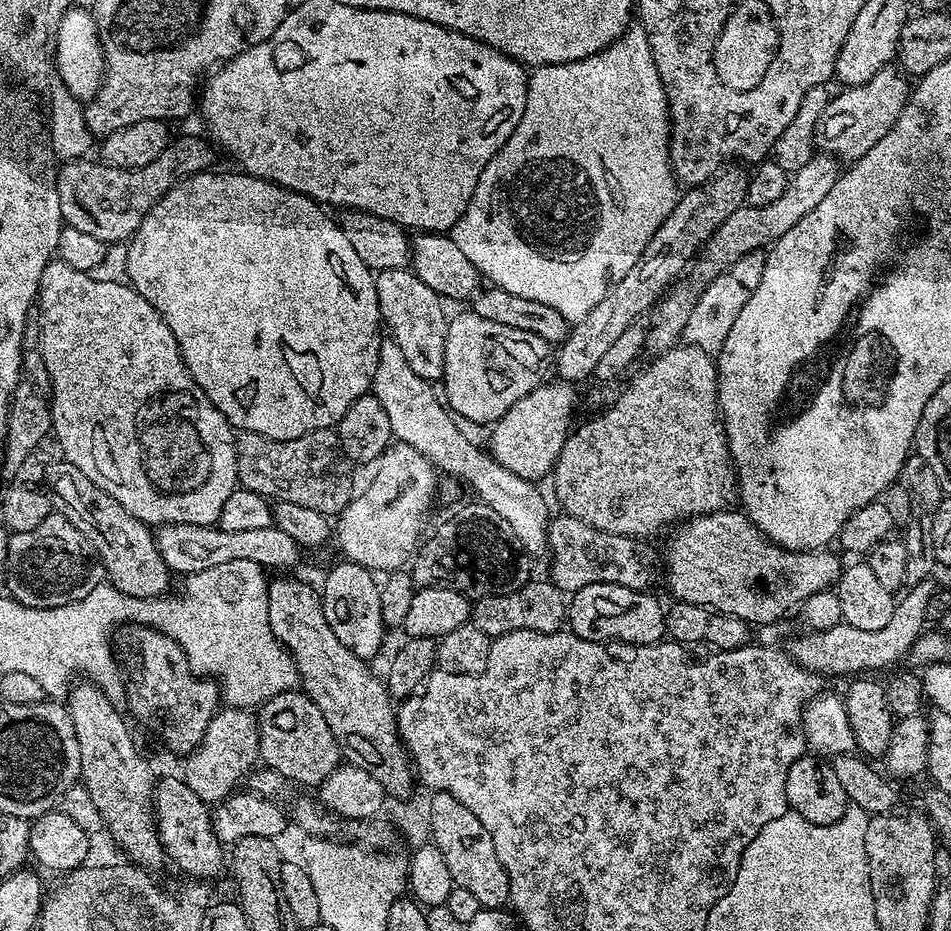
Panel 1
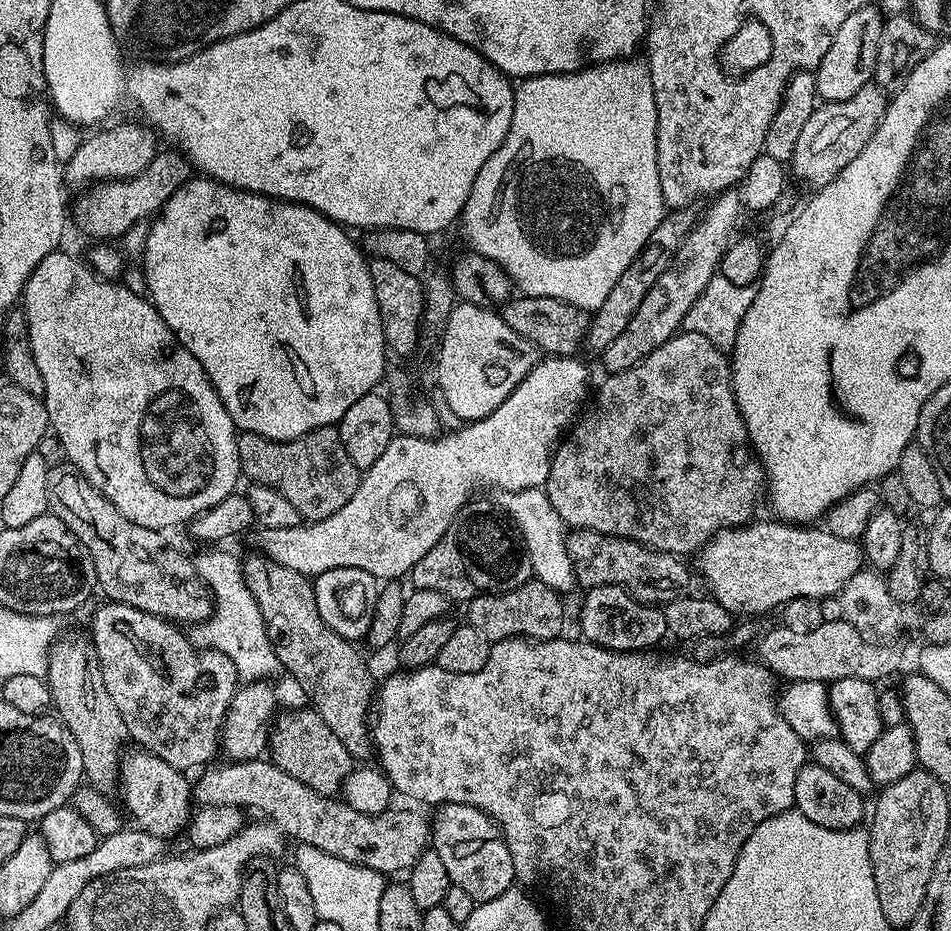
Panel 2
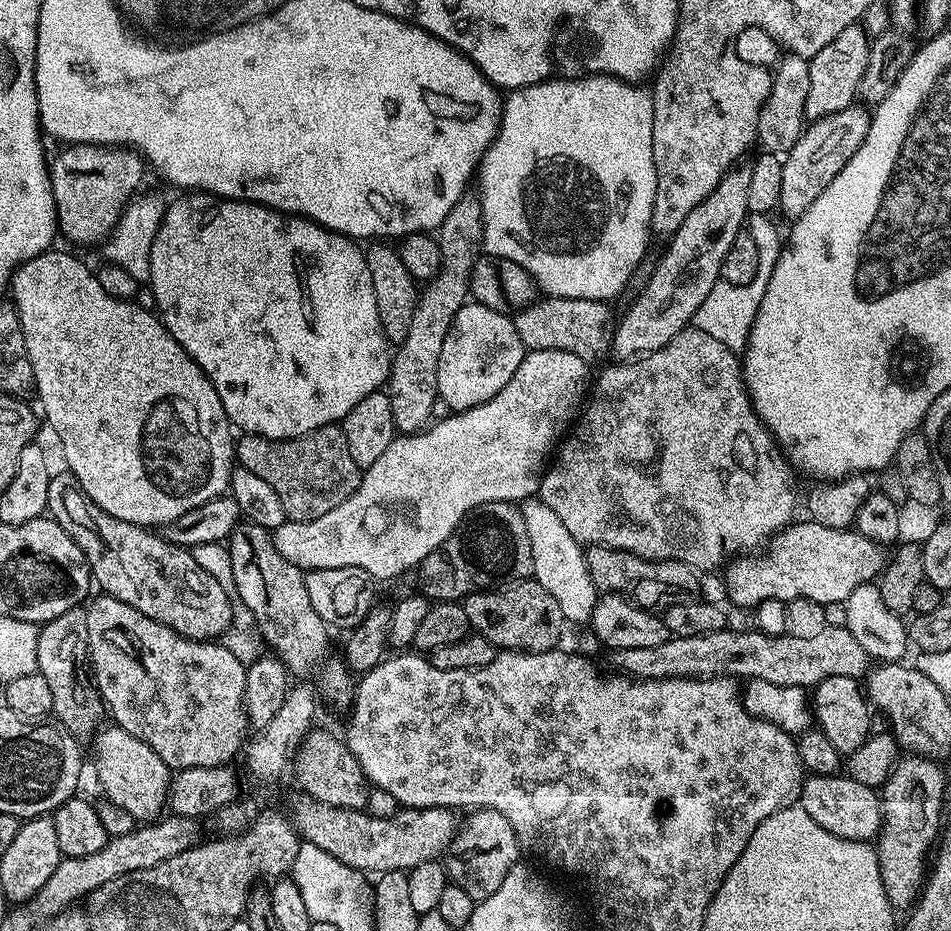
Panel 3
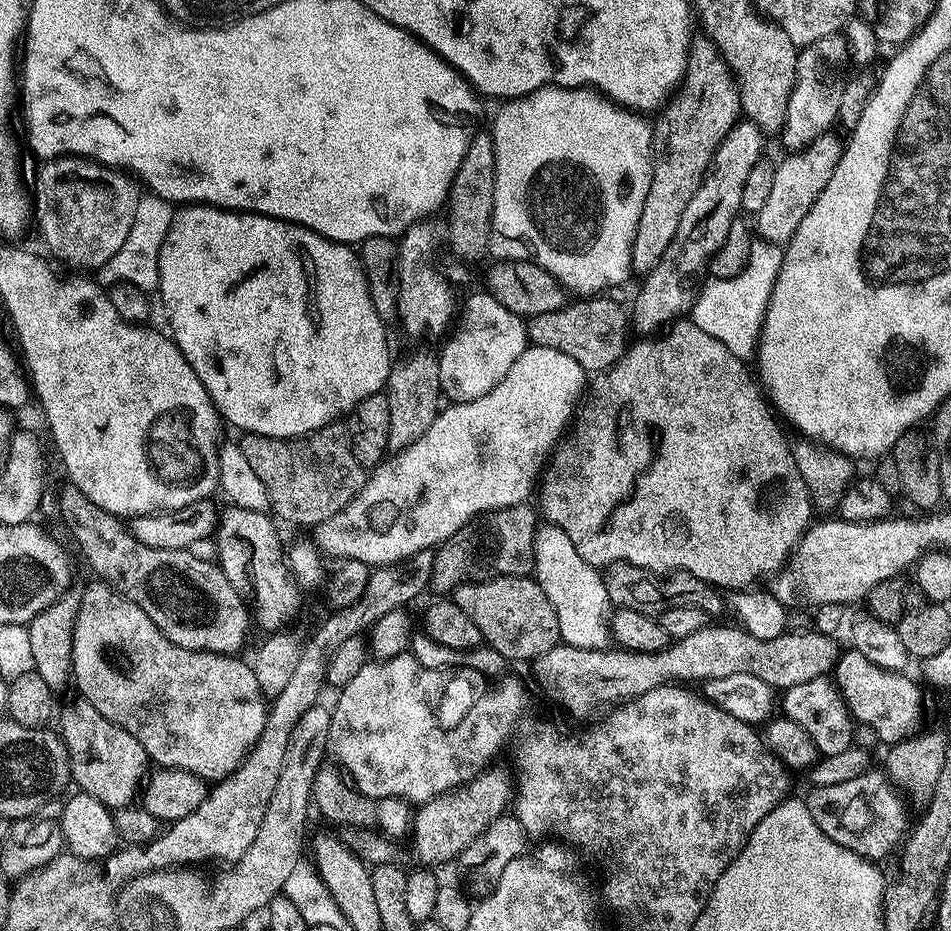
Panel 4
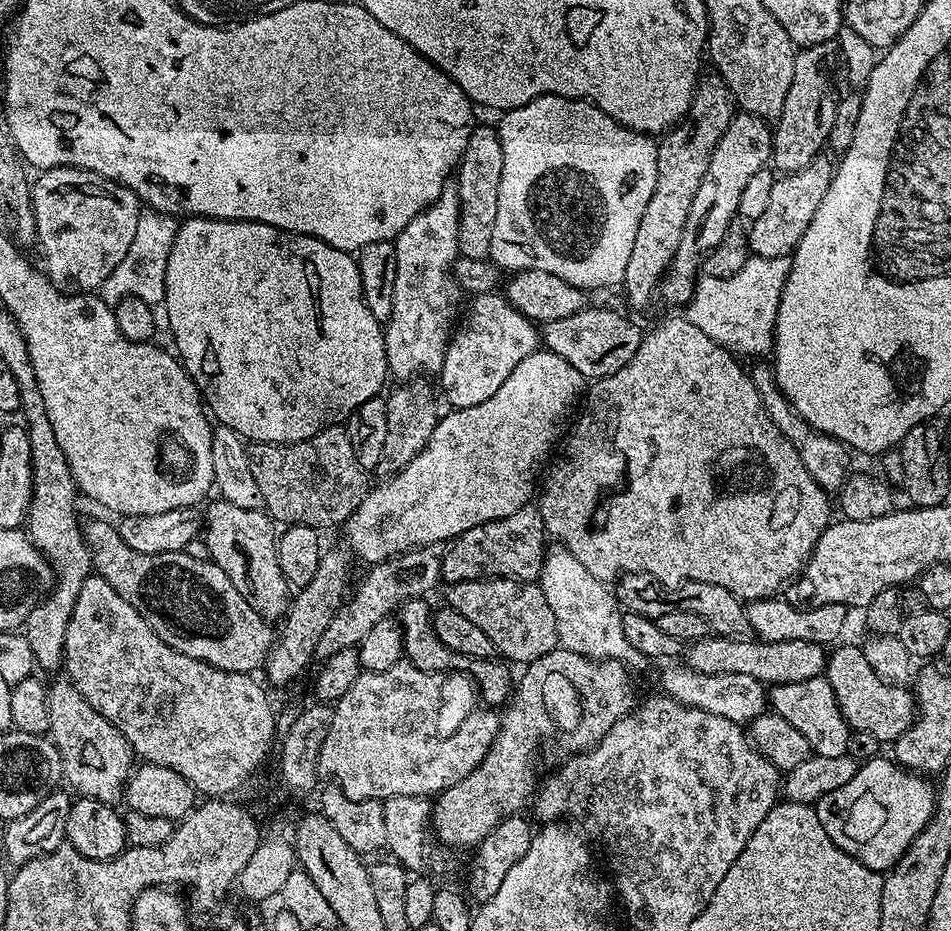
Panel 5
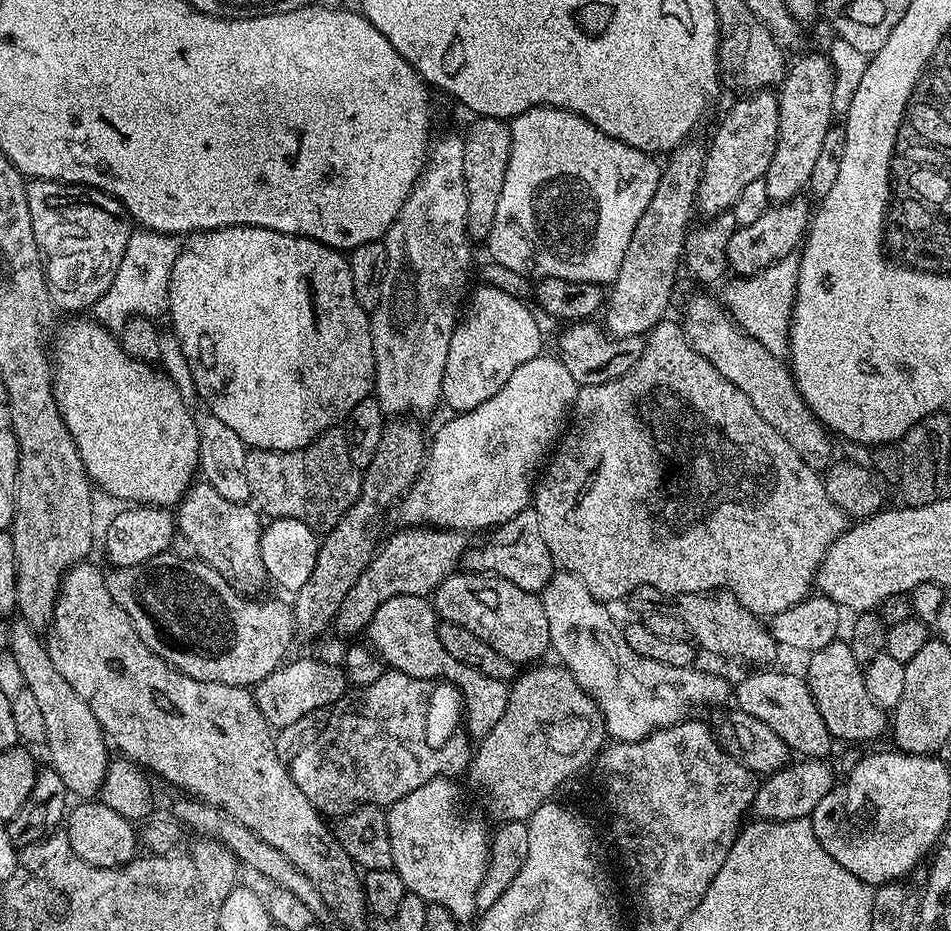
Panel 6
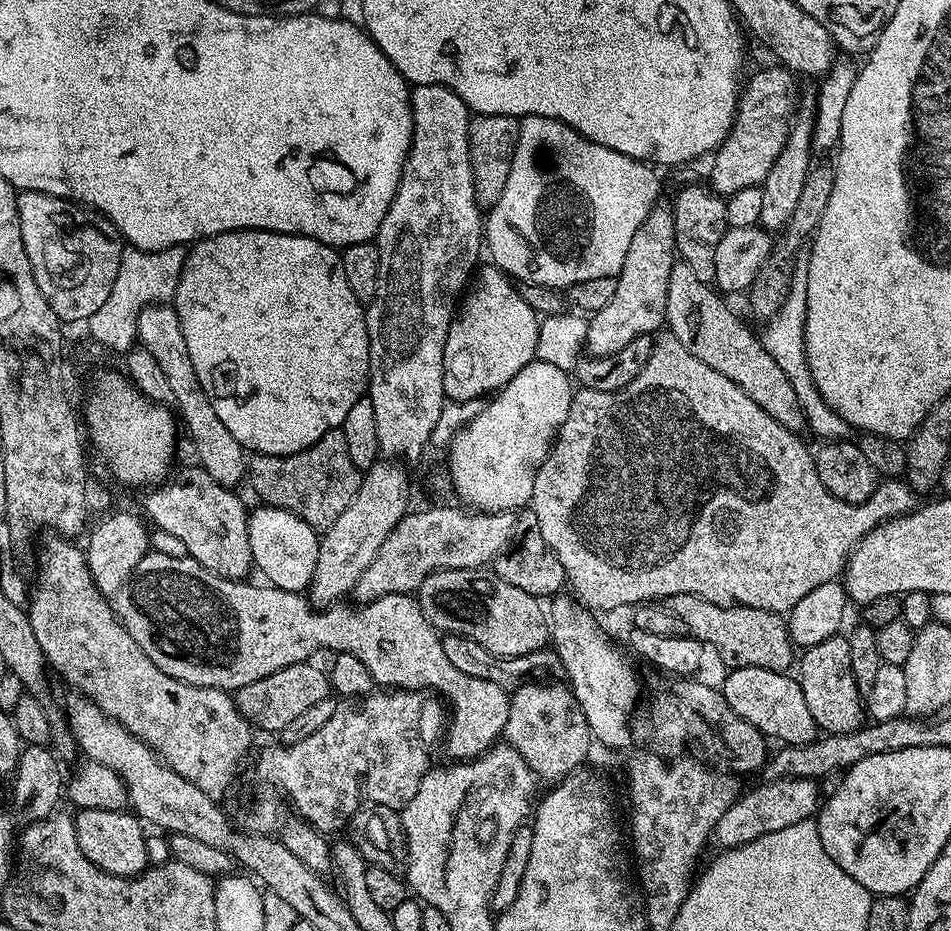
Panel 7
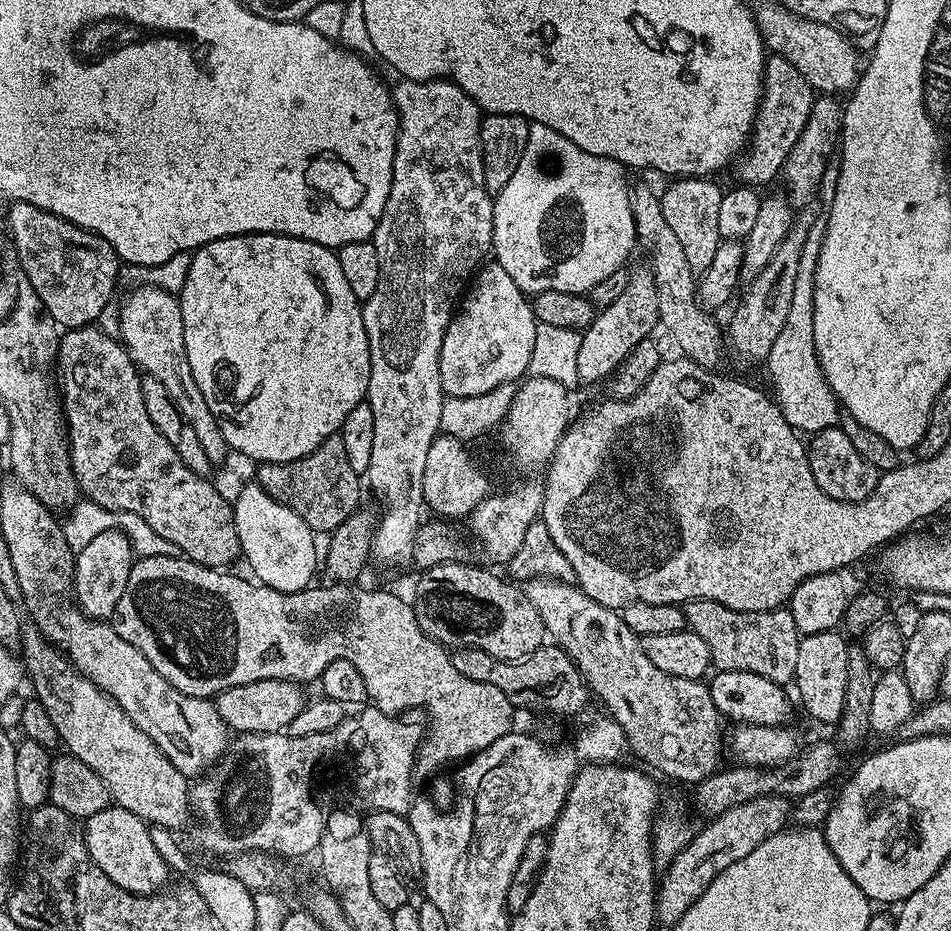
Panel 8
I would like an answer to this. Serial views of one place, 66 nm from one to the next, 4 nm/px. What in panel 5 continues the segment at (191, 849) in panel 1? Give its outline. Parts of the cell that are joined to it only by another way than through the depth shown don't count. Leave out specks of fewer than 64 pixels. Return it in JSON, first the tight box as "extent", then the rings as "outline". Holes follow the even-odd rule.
{"extent":[48,678,134,805],"outline":[[[67,678],[48,684],[48,705],[48,732],[60,755],[60,770],[66,784],[68,780],[67,787],[77,788],[81,797],[115,805],[134,771],[134,753],[126,738],[109,720],[102,718],[102,714],[98,714],[98,710],[82,698],[82,694],[78,694],[72,681]]]}

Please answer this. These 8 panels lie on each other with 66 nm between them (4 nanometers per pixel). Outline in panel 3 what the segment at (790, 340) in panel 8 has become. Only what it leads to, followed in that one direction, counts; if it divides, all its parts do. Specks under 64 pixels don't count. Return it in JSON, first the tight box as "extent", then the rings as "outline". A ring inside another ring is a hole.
{"extent":[692,212,782,353],"outline":[[[748,212],[746,231],[754,238],[758,246],[758,274],[754,279],[746,282],[746,286],[734,286],[725,280],[717,280],[714,290],[706,294],[702,306],[694,314],[692,324],[698,329],[710,334],[717,342],[722,342],[734,353],[743,353],[748,345],[748,335],[754,326],[754,318],[758,314],[758,306],[762,302],[762,294],[766,294],[766,282],[770,282],[770,274],[780,257],[782,236],[775,232],[776,224],[773,217],[767,212]]]}

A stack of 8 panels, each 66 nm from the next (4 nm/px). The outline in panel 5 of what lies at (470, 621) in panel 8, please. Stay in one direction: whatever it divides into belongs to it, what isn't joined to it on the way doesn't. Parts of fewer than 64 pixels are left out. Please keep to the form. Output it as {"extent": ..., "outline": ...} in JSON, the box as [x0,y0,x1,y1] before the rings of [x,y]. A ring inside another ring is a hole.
{"extent":[447,578,559,666],"outline":[[[503,578],[467,580],[451,585],[447,591],[447,607],[458,610],[458,614],[479,626],[505,661],[517,660],[520,666],[525,666],[559,645],[558,622],[554,622],[554,610],[550,610],[550,602],[546,602],[539,583]]]}

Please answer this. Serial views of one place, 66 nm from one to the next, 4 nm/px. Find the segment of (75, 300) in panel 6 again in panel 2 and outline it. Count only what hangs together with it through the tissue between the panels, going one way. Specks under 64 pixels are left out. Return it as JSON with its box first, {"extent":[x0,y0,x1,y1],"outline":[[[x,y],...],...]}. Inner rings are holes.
{"extent":[63,124,158,190],"outline":[[[116,124],[113,128],[104,126],[93,131],[96,132],[93,136],[85,135],[74,158],[70,158],[63,165],[65,185],[72,187],[73,184],[74,187],[84,190],[93,182],[130,180],[146,171],[158,153],[158,136],[153,129],[137,124]]]}

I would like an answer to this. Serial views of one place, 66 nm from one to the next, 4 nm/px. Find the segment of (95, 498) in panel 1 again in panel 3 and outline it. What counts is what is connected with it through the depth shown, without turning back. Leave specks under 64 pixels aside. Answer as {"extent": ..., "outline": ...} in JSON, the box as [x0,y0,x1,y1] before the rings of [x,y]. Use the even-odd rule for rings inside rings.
{"extent":[47,470,233,642],"outline":[[[61,470],[49,475],[47,515],[78,542],[101,593],[134,606],[146,618],[154,618],[191,640],[212,642],[233,627],[233,597],[229,589],[202,570],[189,549],[165,540],[163,535],[155,536],[155,531],[147,527],[106,514],[82,491],[73,472]]]}

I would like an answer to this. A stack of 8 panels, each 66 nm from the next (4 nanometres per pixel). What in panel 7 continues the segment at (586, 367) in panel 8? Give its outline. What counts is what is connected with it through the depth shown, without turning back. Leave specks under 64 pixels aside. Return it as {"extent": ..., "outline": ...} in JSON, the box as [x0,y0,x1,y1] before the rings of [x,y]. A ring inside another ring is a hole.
{"extent":[586,202,677,358],"outline":[[[660,202],[648,211],[642,226],[638,226],[638,234],[634,234],[630,241],[626,262],[622,262],[622,270],[616,277],[618,290],[614,290],[614,299],[602,310],[591,313],[586,341],[591,355],[597,358],[613,356],[622,350],[622,346],[634,342],[634,338],[652,336],[665,327],[666,290],[670,286],[672,267],[677,262],[674,212],[669,205],[667,208],[664,202]]]}

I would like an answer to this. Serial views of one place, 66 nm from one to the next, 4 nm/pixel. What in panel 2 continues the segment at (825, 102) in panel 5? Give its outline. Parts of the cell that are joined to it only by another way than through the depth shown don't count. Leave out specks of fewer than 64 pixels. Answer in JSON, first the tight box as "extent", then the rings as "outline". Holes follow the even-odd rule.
{"extent":[814,6,886,102],"outline":[[[875,6],[859,8],[842,22],[838,34],[834,34],[834,42],[830,42],[830,50],[826,50],[826,58],[814,69],[817,94],[824,102],[854,98],[858,90],[862,90],[876,75],[878,62],[878,44],[882,38],[886,16]]]}

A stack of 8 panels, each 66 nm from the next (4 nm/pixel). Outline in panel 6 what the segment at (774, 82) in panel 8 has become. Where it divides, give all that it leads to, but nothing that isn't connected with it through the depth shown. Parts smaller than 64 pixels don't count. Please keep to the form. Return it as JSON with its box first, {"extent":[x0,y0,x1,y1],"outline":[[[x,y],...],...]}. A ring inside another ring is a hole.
{"extent":[696,90,780,218],"outline":[[[763,90],[742,98],[725,114],[705,155],[703,174],[700,176],[699,190],[696,191],[696,208],[708,218],[731,211],[743,187],[763,179],[780,137],[777,95],[773,91]]]}

